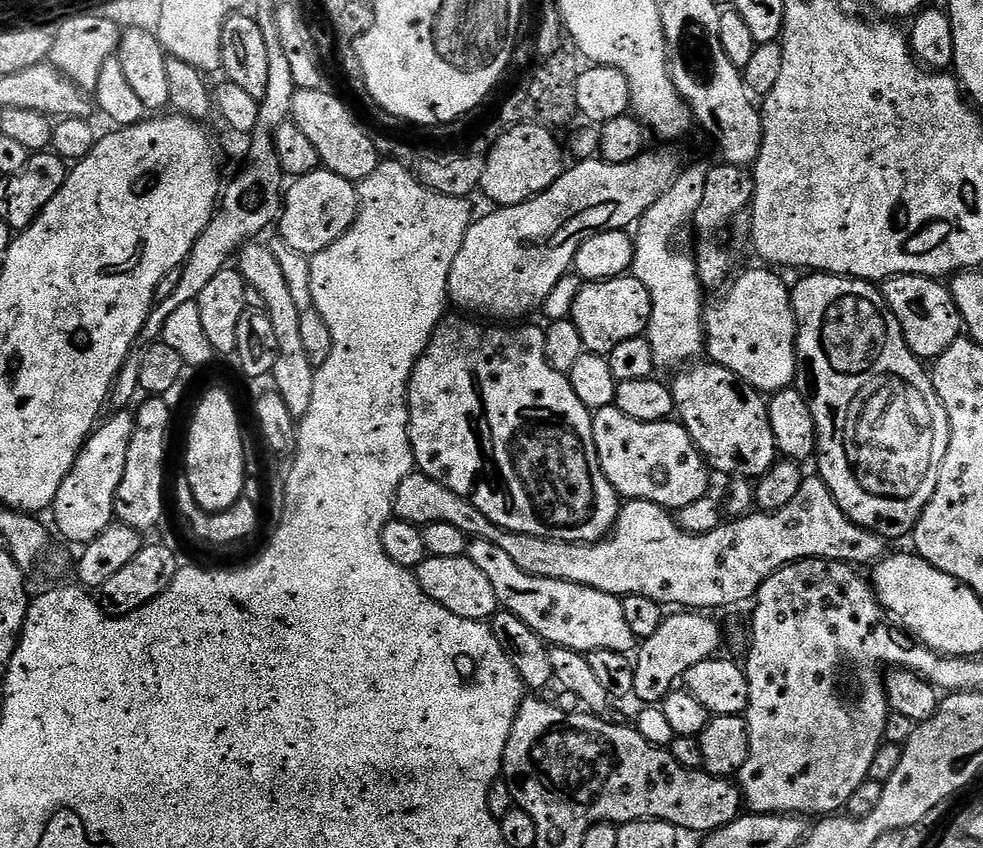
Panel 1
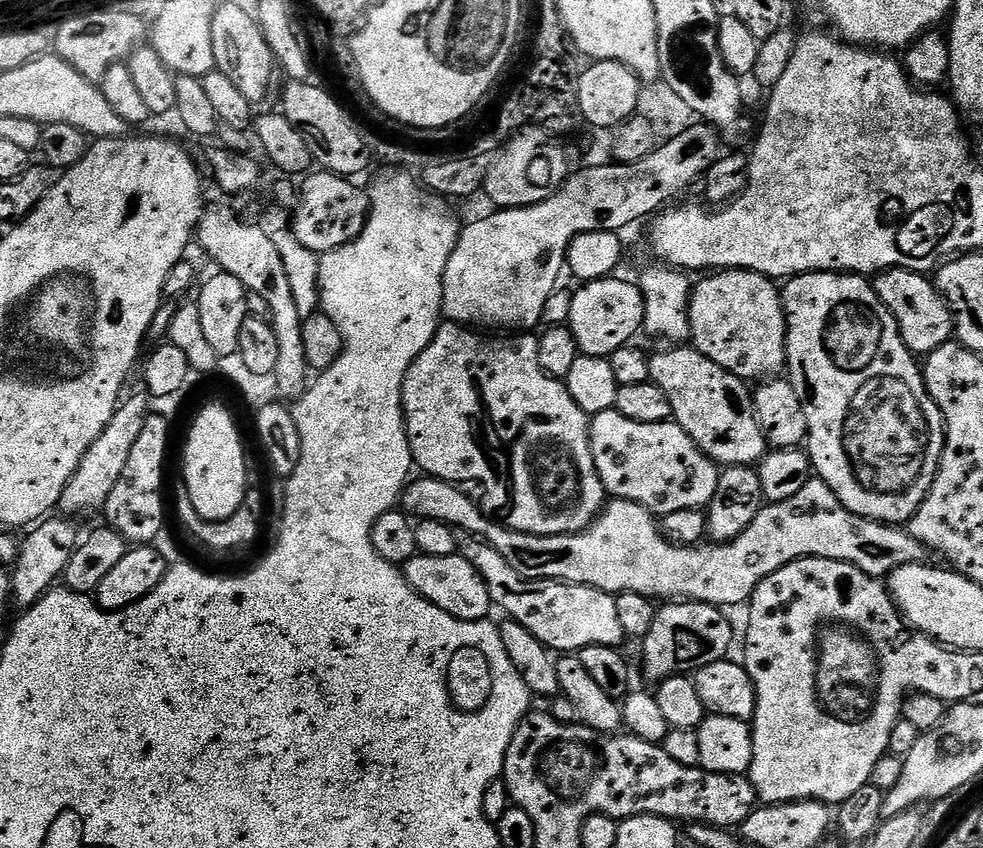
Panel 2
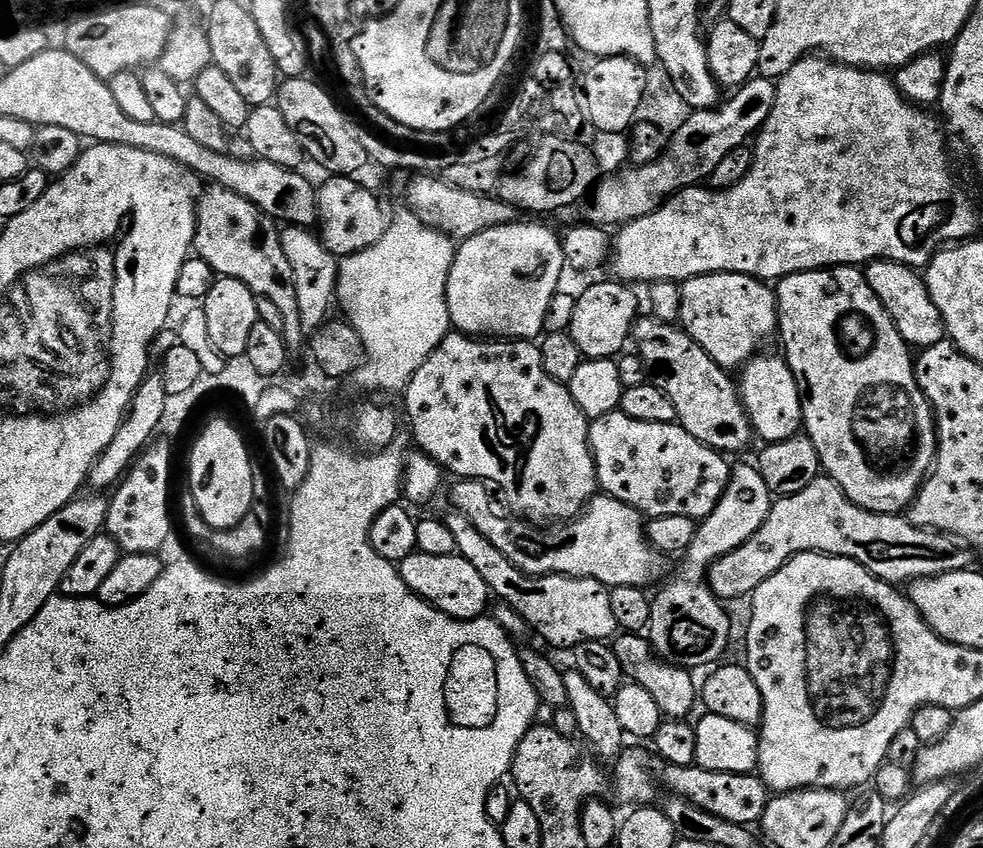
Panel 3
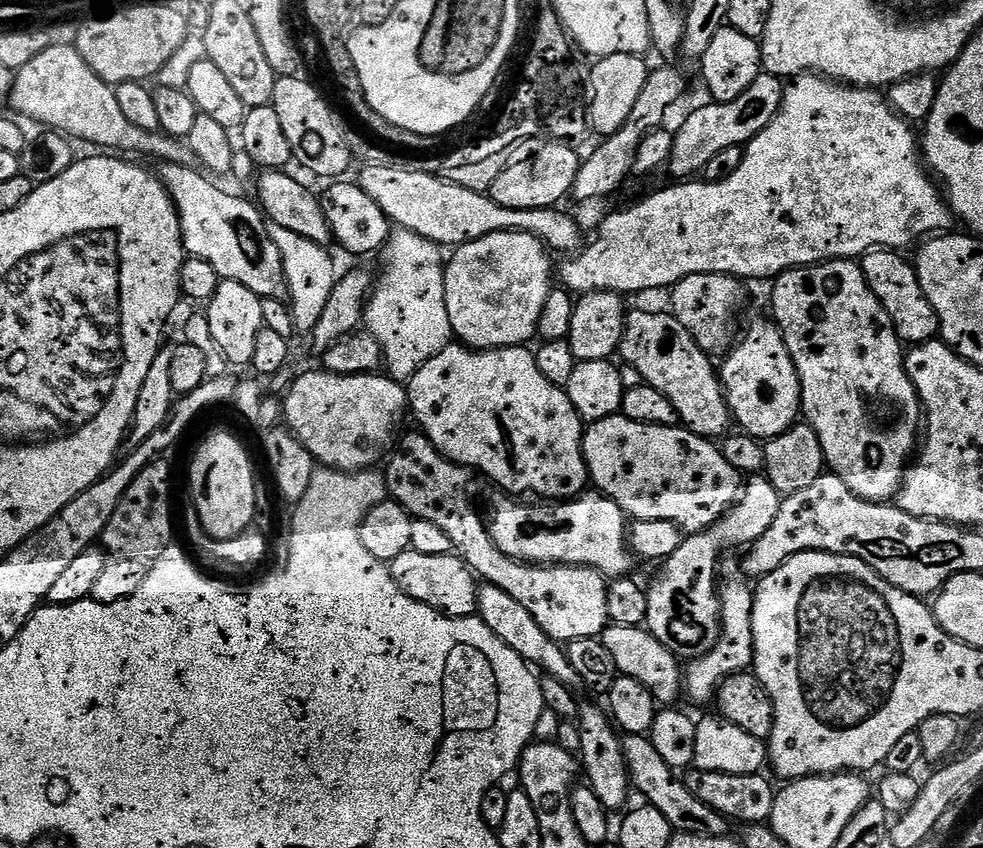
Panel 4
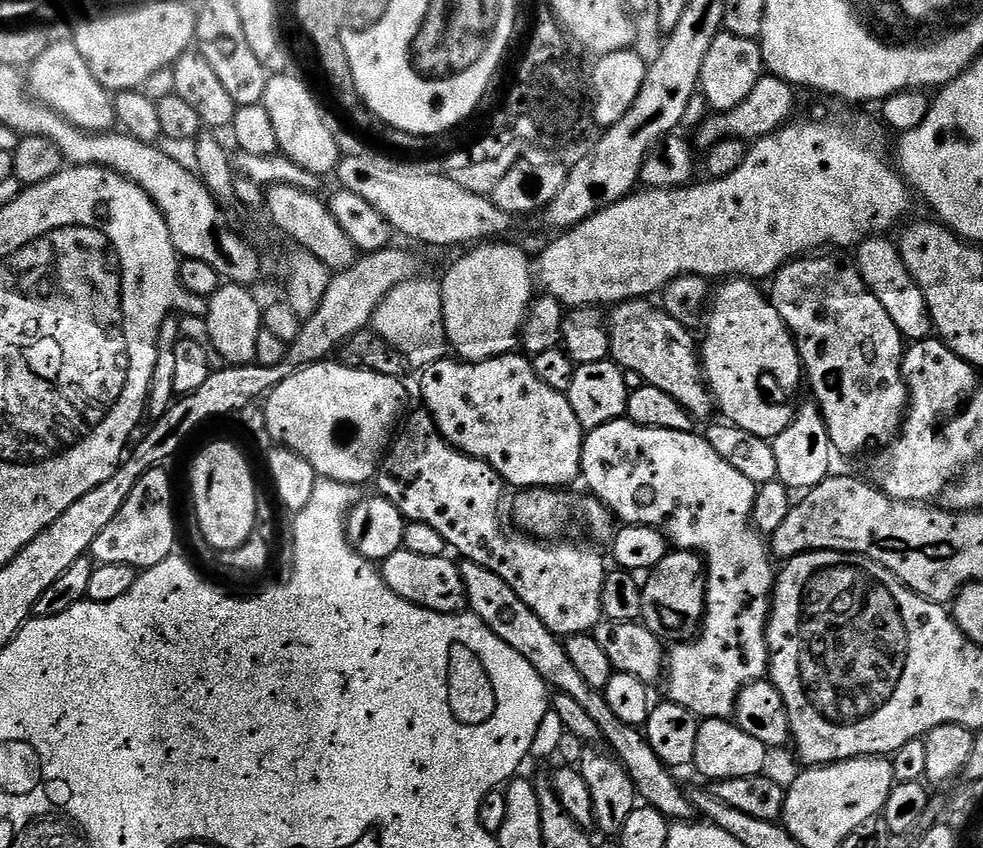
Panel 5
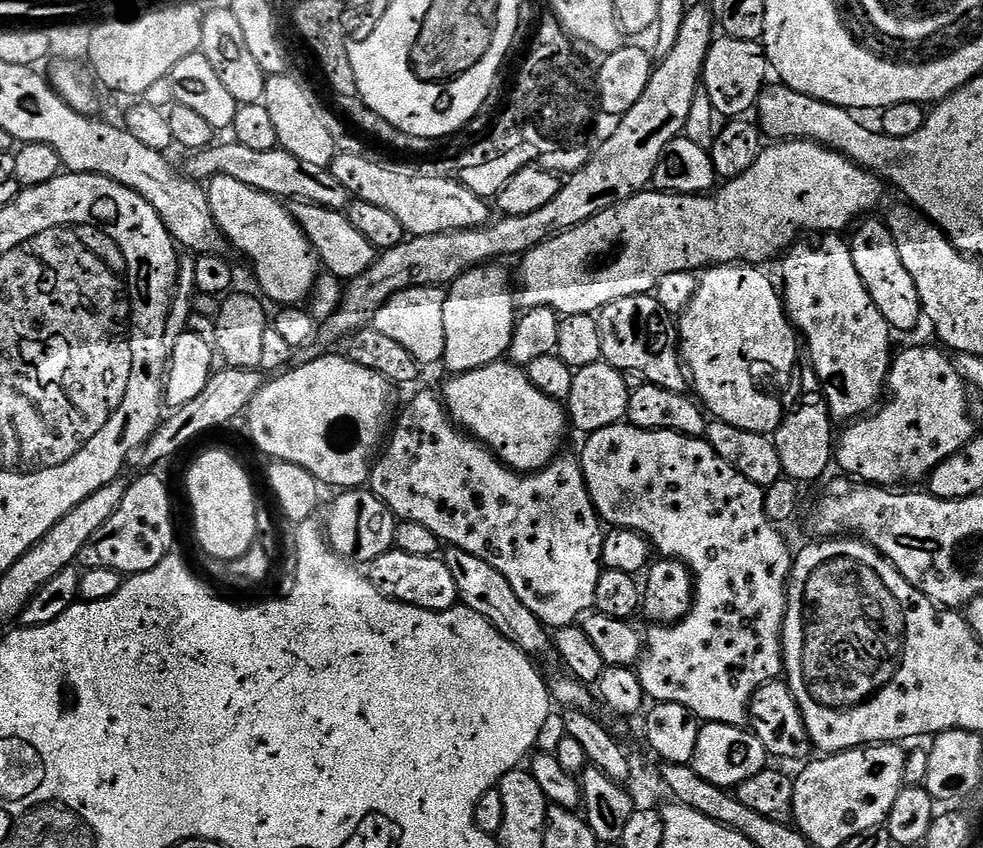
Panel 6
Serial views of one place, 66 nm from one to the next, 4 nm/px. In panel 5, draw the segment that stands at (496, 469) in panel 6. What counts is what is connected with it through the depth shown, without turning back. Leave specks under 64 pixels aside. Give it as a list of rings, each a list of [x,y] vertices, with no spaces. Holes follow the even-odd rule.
[[[427,410],[419,411],[403,421],[391,448],[381,460],[374,477],[375,491],[384,499],[394,502],[405,521],[426,522],[426,526],[434,526],[434,530],[442,534],[453,553],[461,552],[464,560],[486,566],[486,570],[494,570],[494,574],[498,574],[502,582],[506,582],[506,586],[510,586],[510,590],[514,590],[514,594],[518,594],[518,598],[522,598],[522,602],[526,602],[526,606],[530,606],[530,610],[534,610],[534,614],[546,622],[555,636],[567,638],[591,633],[601,623],[604,614],[602,586],[606,567],[604,568],[603,558],[594,549],[579,548],[576,544],[541,542],[535,538],[521,538],[519,535],[508,540],[504,520],[500,517],[500,503],[503,502],[506,491],[504,480],[486,462],[459,452],[447,444],[431,414]]]

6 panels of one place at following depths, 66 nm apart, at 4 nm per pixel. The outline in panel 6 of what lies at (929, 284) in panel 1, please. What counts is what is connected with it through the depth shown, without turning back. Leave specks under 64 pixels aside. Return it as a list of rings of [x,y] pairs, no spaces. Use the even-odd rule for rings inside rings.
[[[876,218],[865,219],[859,225],[861,228],[857,227],[851,233],[850,247],[854,266],[858,266],[858,274],[866,286],[874,306],[878,306],[878,310],[882,310],[882,318],[886,318],[886,322],[897,333],[912,332],[919,326],[920,320],[922,324],[918,286],[914,282],[914,278],[910,278],[906,266],[902,266],[902,257],[898,254],[894,234],[890,234],[887,223],[883,219],[872,219]]]

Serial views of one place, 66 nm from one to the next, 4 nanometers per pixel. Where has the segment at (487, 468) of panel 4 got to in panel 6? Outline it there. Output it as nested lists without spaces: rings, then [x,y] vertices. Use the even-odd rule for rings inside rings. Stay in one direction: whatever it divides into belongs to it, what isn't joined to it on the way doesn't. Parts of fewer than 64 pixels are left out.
[[[497,360],[495,364],[447,378],[442,399],[453,424],[489,448],[507,468],[521,474],[538,472],[561,455],[564,431],[570,428],[565,405],[542,394],[521,365]]]

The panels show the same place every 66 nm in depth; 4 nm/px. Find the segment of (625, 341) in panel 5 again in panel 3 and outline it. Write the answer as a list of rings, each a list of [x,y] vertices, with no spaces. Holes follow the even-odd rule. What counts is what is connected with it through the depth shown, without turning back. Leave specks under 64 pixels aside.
[[[655,318],[637,319],[632,328],[631,343],[636,343],[635,355],[644,363],[647,379],[674,402],[676,420],[698,442],[721,454],[740,452],[754,440],[752,423],[744,409],[737,381],[694,338],[684,333],[683,328],[667,320]]]

